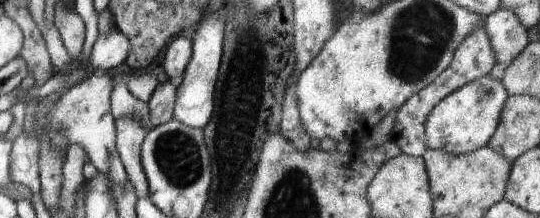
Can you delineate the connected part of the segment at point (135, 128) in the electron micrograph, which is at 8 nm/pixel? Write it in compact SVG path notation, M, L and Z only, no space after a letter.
M122 118L115 121L114 124L116 127L116 152L121 158L128 181L133 185L138 199L150 199L148 181L140 158L142 143L148 131L129 118Z

